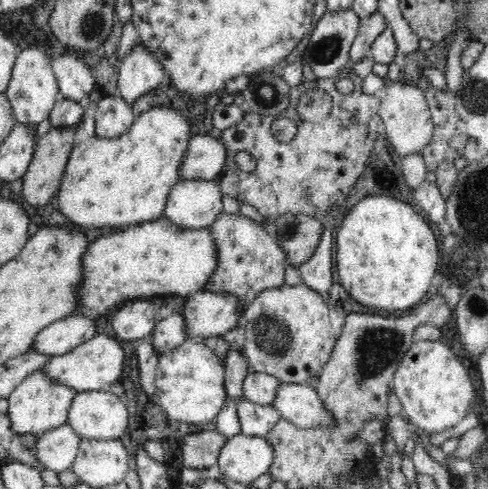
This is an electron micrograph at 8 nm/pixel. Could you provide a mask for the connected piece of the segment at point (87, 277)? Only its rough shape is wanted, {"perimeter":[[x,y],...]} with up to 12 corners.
{"perimeter":[[166,217],[112,230],[80,257],[77,311],[203,290],[207,228]]}

